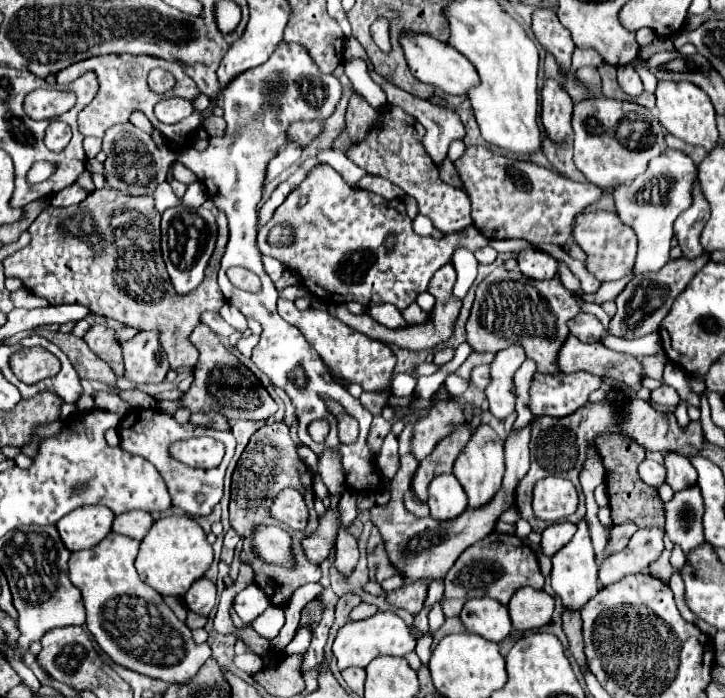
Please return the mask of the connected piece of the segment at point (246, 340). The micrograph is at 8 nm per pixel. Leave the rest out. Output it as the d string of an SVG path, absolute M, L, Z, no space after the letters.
M250 334L249 336L242 336L237 344L237 349L246 357L251 357L253 348L259 341L259 336Z

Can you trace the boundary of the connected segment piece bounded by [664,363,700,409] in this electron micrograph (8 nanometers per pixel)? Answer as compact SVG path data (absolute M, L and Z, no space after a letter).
M666 363L664 381L666 381L666 385L670 385L670 387L674 387L678 391L678 395L680 395L682 401L686 401L688 405L700 409L700 395L690 389L690 383L686 379L686 373L680 367L674 367L672 363Z

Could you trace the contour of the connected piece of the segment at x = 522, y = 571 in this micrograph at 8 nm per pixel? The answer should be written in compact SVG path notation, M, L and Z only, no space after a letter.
M492 531L486 539L474 543L472 549L466 549L448 571L444 579L444 599L440 605L446 617L458 617L464 603L474 597L492 597L502 605L508 605L510 597L526 585L534 589L544 587L544 575L540 573L536 553L514 535Z

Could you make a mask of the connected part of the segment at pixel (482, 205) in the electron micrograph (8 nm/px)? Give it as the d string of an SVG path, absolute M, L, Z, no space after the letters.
M468 147L464 157L458 159L456 169L466 185L466 191L470 193L472 201L472 219L476 229L488 237L488 239L524 239L530 243L556 243L564 245L570 239L572 221L578 213L582 213L588 205L598 201L602 195L602 189L598 189L592 183L576 183L560 173L554 173L546 167L540 167L532 161L518 161L508 159L504 155L496 155L486 147Z

